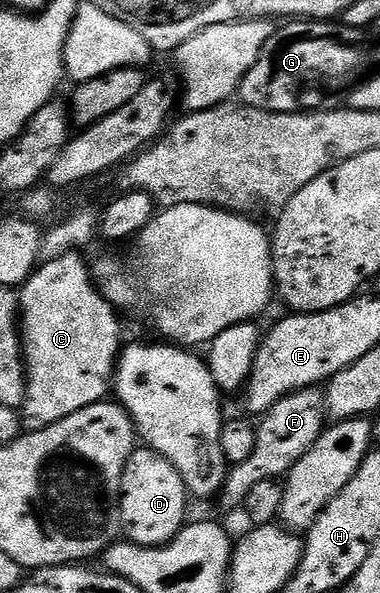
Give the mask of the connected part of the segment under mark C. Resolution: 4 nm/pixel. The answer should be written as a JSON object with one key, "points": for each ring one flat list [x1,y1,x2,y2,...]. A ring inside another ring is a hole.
{"points":[[71,252,44,262,19,293,26,373,23,425,30,432,46,429,83,407,104,400,113,385,122,344,118,314,97,289,90,268,88,271,80,257]]}

